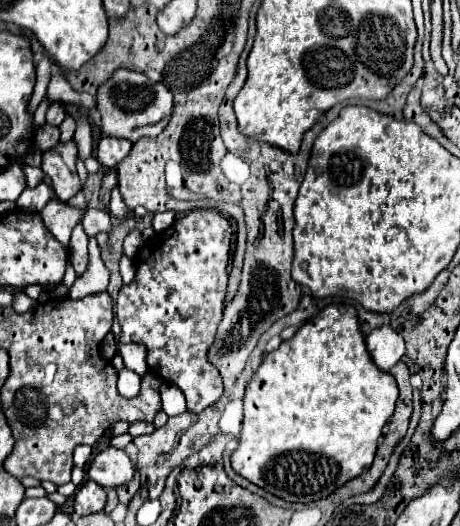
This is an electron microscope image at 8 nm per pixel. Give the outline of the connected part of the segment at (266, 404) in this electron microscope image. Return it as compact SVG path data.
M348 303L328 305L314 319L310 319L304 325L300 325L292 339L282 341L278 349L266 353L262 365L256 369L256 373L250 379L250 383L246 385L246 395L244 395L244 421L242 421L242 431L240 431L240 439L238 439L238 449L230 457L232 469L238 475L242 475L244 479L248 479L250 483L262 487L264 491L268 491L268 493L272 493L272 495L276 495L276 497L280 497L284 501L292 501L292 503L312 503L312 501L324 499L332 491L336 491L338 487L342 487L348 479L354 479L356 475L360 475L362 471L366 471L372 465L374 453L376 453L376 447L378 447L378 439L382 435L382 427L392 417L396 399L398 399L396 379L392 379L390 373L380 371L372 363L372 357L366 351L364 335L360 331L360 325L358 325L358 317L356 317L354 307L348 305Z

